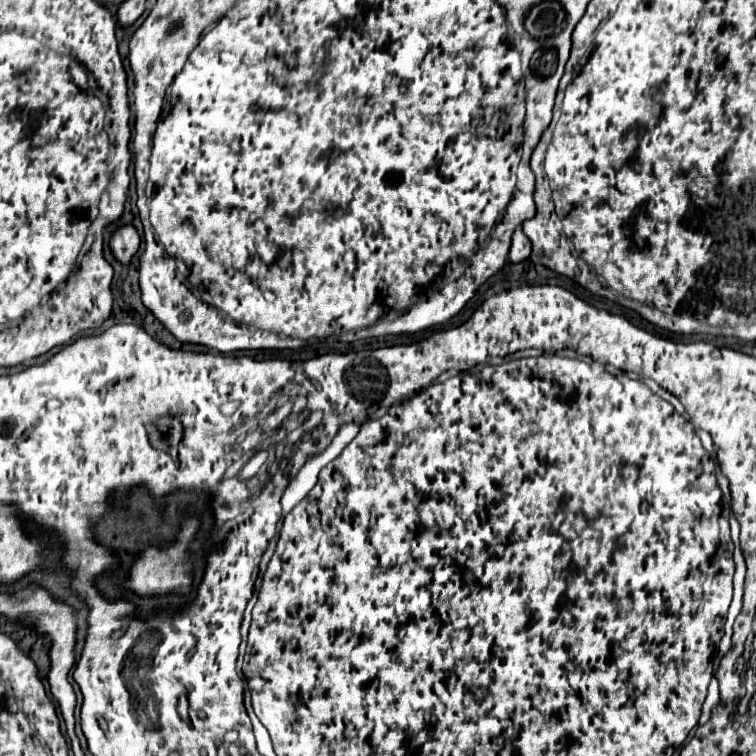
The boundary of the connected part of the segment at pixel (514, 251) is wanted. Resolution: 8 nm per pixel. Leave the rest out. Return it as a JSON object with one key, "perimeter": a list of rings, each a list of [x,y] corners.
{"perimeter":[[[518,228],[518,232],[514,232],[514,242],[510,246],[510,256],[508,260],[512,264],[518,264],[518,262],[524,262],[528,260],[530,256],[530,240],[526,238],[526,234],[522,232],[522,228]]]}

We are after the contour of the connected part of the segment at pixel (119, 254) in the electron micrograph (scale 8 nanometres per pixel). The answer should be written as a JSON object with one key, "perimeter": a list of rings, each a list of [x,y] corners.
{"perimeter":[[[122,226],[120,230],[116,230],[112,234],[112,240],[110,240],[110,248],[116,256],[118,262],[122,264],[130,264],[134,254],[138,252],[140,248],[140,236],[136,232],[134,226]]]}

